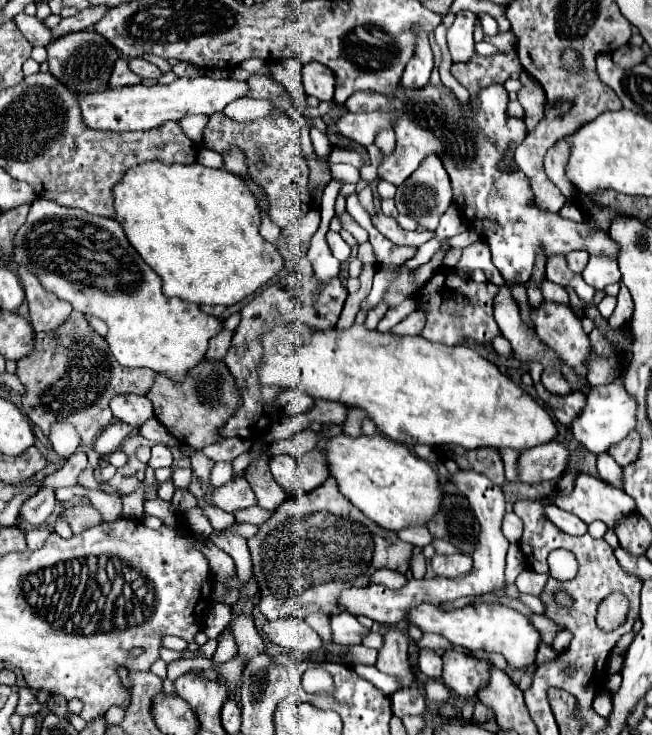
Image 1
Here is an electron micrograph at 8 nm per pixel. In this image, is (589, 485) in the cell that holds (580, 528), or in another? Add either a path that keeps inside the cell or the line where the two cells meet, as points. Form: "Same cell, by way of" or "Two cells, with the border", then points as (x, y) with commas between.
Two cells, with the border (545, 501), (574, 514), (580, 518), (580, 521), (586, 522), (588, 525)

